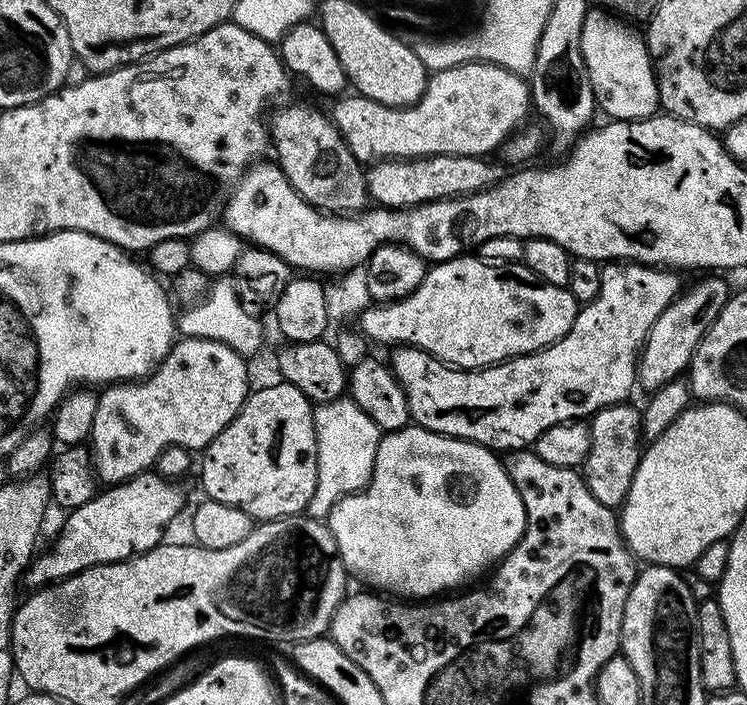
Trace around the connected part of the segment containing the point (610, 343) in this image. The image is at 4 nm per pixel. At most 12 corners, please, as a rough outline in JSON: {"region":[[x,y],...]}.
{"region":[[612,262],[558,342],[390,367],[419,427],[528,450],[623,404],[675,271]]}

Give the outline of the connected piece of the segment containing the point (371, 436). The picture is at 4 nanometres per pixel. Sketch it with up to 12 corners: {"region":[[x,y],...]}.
{"region":[[351,398],[315,405],[326,518],[368,484],[382,433]]}

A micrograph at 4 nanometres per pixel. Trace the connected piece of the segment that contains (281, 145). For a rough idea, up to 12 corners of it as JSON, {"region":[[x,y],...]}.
{"region":[[281,103],[275,163],[322,212],[370,204],[368,177],[331,115]]}

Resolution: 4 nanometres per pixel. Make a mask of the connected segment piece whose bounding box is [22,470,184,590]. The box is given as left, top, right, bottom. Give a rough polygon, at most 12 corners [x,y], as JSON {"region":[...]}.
{"region":[[155,470],[71,509],[28,590],[141,556],[184,508]]}

